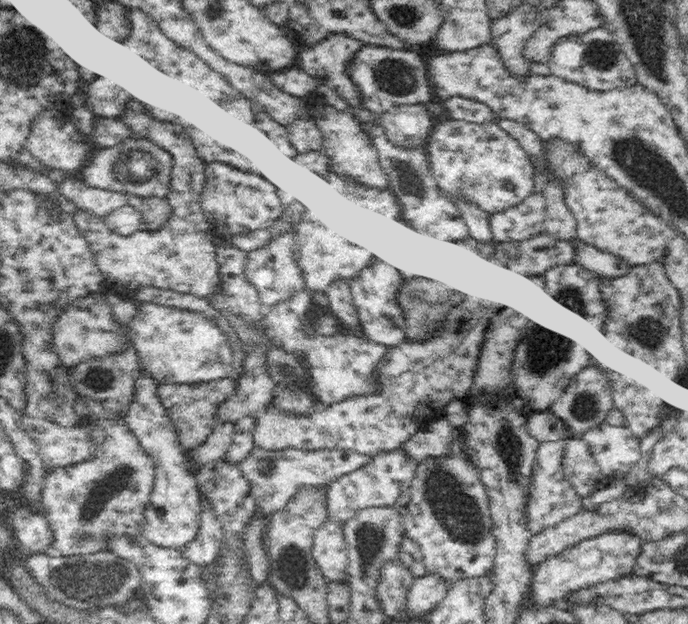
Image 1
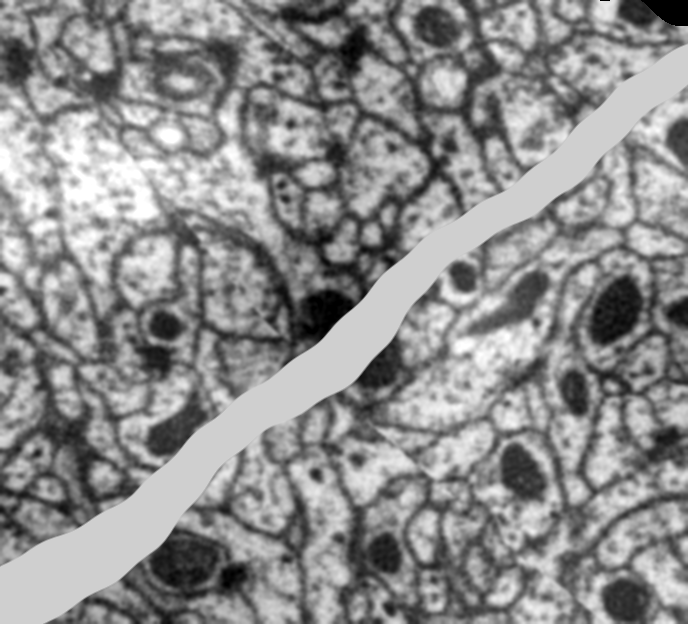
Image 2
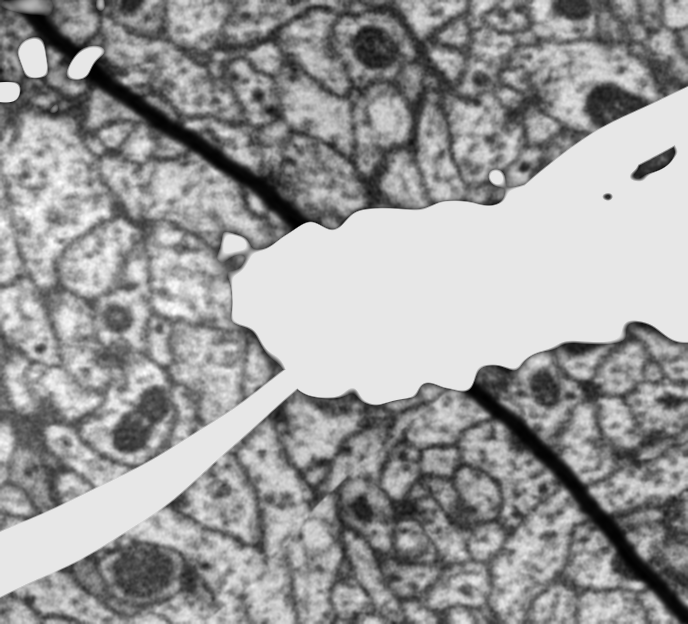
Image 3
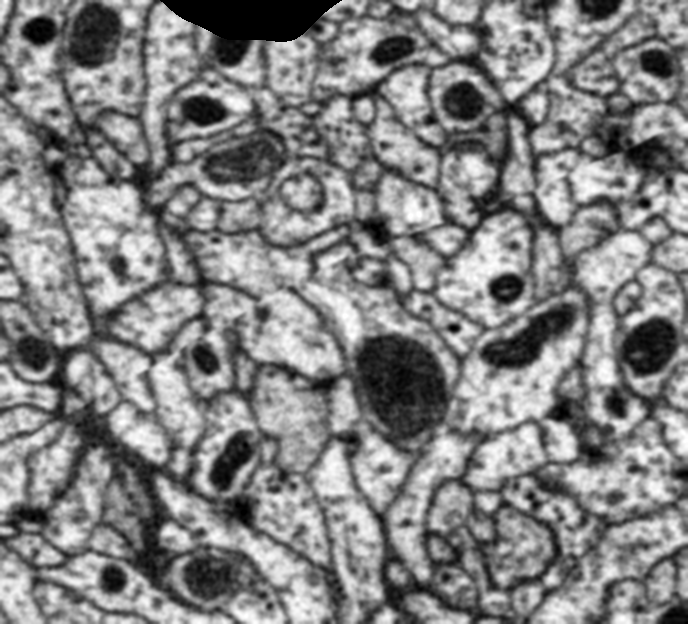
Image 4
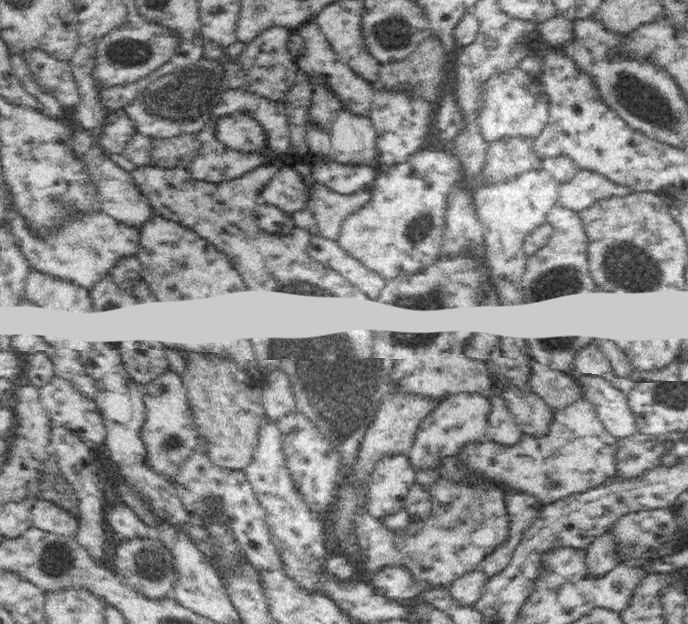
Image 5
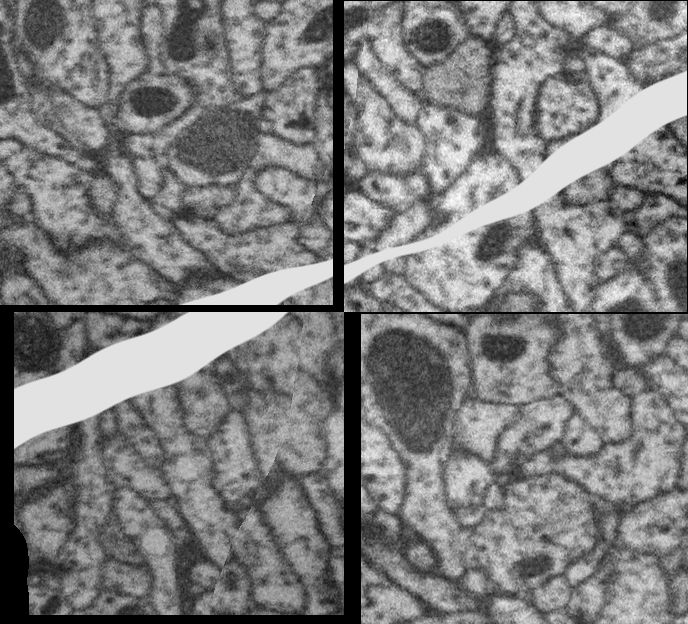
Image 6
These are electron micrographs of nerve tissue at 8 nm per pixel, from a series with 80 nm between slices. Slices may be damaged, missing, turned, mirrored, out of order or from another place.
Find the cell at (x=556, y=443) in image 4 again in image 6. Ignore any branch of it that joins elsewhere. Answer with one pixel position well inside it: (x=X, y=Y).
(x=583, y=439)

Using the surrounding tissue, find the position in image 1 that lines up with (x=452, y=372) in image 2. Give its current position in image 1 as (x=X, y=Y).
(x=377, y=400)

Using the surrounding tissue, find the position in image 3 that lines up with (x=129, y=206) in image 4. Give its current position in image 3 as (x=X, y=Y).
(x=64, y=140)

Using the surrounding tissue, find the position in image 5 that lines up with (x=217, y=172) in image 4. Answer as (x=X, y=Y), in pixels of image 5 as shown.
(x=148, y=111)

